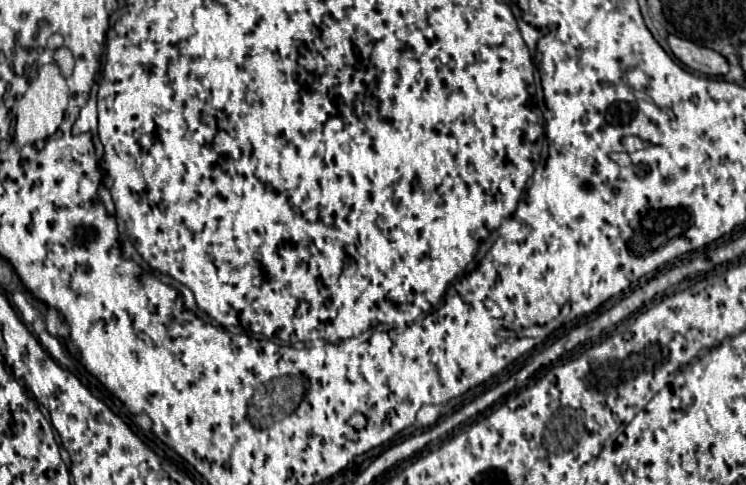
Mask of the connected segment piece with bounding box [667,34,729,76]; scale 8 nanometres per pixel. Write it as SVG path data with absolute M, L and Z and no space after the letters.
M667 34L667 44L675 54L675 58L693 70L699 70L709 76L725 76L729 72L727 60L715 50L697 46L691 40L669 36L669 34Z

